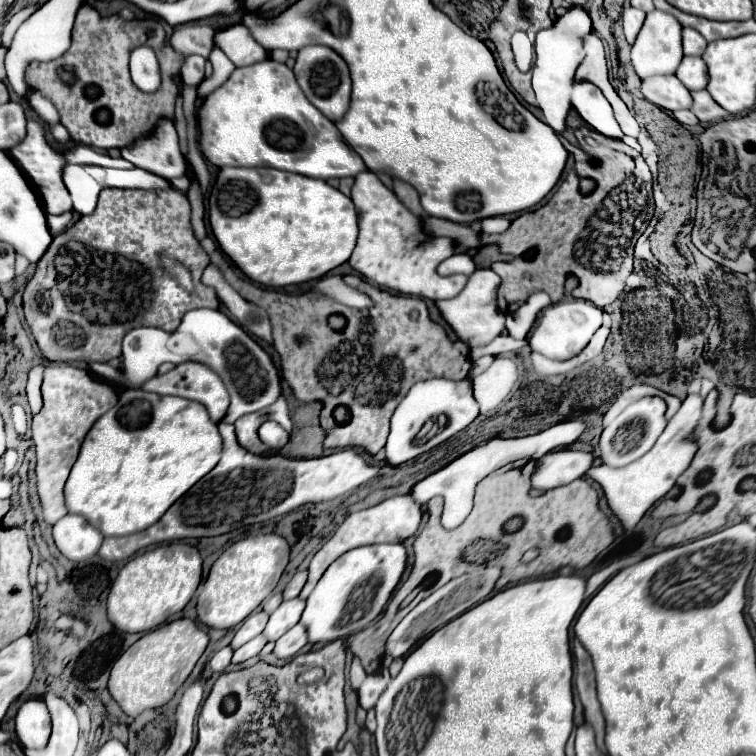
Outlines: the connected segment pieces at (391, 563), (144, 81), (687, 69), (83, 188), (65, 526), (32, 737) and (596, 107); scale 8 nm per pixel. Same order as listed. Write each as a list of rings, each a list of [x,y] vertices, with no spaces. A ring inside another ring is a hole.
[[[375,544],[375,546],[361,546],[355,550],[345,552],[339,560],[335,560],[335,564],[331,564],[325,574],[321,576],[321,580],[317,582],[317,586],[313,588],[313,592],[307,598],[307,606],[301,614],[301,624],[307,628],[307,638],[309,644],[327,644],[333,640],[345,640],[347,636],[367,628],[367,624],[371,620],[375,620],[383,610],[387,600],[391,598],[391,592],[395,590],[395,586],[401,580],[401,574],[405,570],[407,564],[407,552],[403,544]],[[371,576],[375,576],[379,580],[377,590],[375,590],[375,600],[373,606],[365,612],[365,616],[357,622],[353,622],[351,626],[337,626],[339,618],[341,618],[341,610],[343,606],[349,602],[349,594],[355,586],[359,586],[361,582],[367,582]]]
[[[139,46],[131,52],[131,80],[147,93],[155,92],[161,85],[159,62],[149,46]]]
[[[683,56],[675,76],[687,90],[703,90],[707,86],[707,66],[697,56]]]
[[[67,166],[63,170],[63,182],[73,198],[73,210],[83,216],[95,210],[97,196],[107,186],[143,188],[143,190],[163,190],[169,186],[167,180],[139,168],[115,170],[101,166]]]
[[[77,514],[63,516],[53,526],[53,538],[59,552],[73,562],[81,562],[95,556],[103,542],[103,534]]]
[[[27,700],[15,716],[15,732],[25,748],[43,748],[51,734],[51,718],[43,700]]]
[[[575,82],[571,104],[581,114],[581,118],[599,134],[603,134],[607,138],[617,138],[617,140],[623,138],[623,132],[613,116],[611,106],[607,104],[607,100],[599,92],[599,88],[595,88],[593,84]]]

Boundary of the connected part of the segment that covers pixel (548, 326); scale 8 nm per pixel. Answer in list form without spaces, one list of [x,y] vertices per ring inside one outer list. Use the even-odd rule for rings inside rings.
[[[561,300],[557,304],[547,306],[535,322],[533,334],[529,336],[531,352],[553,360],[569,360],[571,356],[577,356],[589,344],[593,332],[601,326],[601,314],[601,308],[587,300]]]

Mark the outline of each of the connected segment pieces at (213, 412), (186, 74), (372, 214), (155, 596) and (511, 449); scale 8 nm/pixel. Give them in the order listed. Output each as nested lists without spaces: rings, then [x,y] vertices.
[[[185,362],[175,366],[167,374],[157,374],[147,380],[141,388],[145,392],[171,394],[201,402],[213,422],[219,422],[229,406],[229,396],[219,376],[197,362]]]
[[[187,56],[181,66],[181,76],[185,84],[197,86],[205,78],[203,76],[203,56]]]
[[[365,170],[355,176],[355,184],[351,188],[351,200],[359,214],[359,238],[357,246],[349,258],[349,264],[353,270],[357,270],[361,276],[365,276],[371,284],[381,286],[391,292],[421,296],[429,300],[445,300],[455,298],[467,284],[467,276],[455,274],[455,276],[437,276],[435,268],[439,262],[449,258],[453,254],[455,242],[447,238],[447,244],[441,244],[441,258],[439,258],[439,240],[431,238],[431,252],[427,250],[415,250],[421,242],[429,240],[419,220],[397,200],[397,196],[383,186],[383,182],[377,178],[377,174]]]
[[[165,544],[127,562],[107,598],[109,622],[121,632],[147,632],[181,612],[201,582],[201,556],[189,544]]]
[[[567,420],[567,422],[559,422],[539,434],[533,436],[525,436],[525,438],[511,438],[511,440],[503,440],[503,438],[493,438],[487,444],[481,444],[473,450],[469,450],[467,454],[455,458],[453,462],[449,462],[445,468],[437,470],[435,474],[423,478],[421,482],[417,482],[411,490],[411,494],[415,498],[419,498],[419,504],[427,504],[433,496],[443,496],[445,498],[445,526],[447,528],[455,528],[459,526],[463,520],[463,516],[467,516],[473,508],[473,490],[477,486],[477,482],[481,482],[485,476],[489,476],[491,472],[495,472],[497,468],[515,462],[515,460],[537,460],[543,454],[551,452],[551,450],[559,450],[569,446],[571,442],[575,442],[581,432],[583,432],[583,424],[577,420]]]

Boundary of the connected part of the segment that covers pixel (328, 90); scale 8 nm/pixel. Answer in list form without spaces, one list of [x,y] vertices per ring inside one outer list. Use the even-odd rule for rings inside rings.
[[[305,46],[297,54],[293,70],[297,76],[297,84],[301,86],[307,100],[317,110],[321,110],[329,120],[339,120],[347,112],[351,98],[351,78],[345,60],[335,50],[327,46]]]

